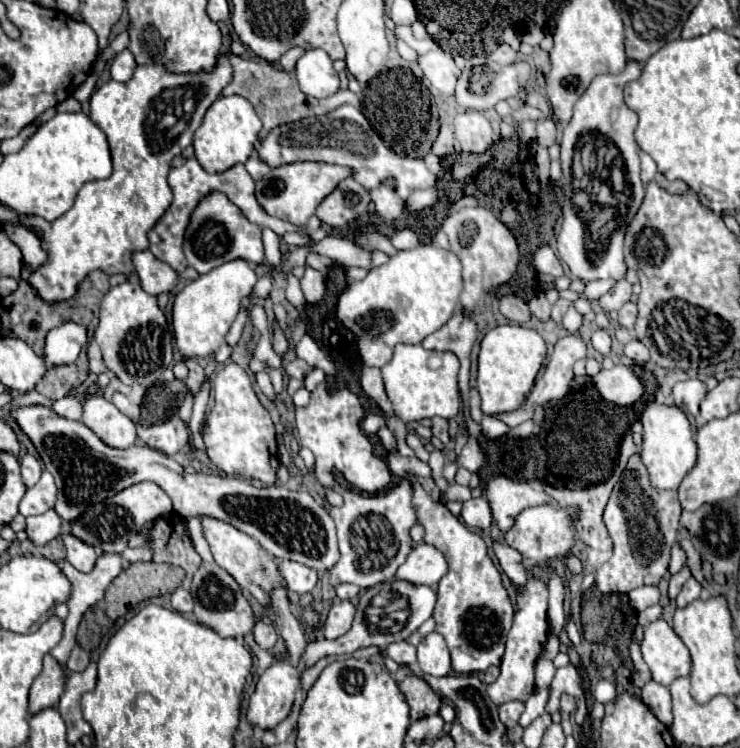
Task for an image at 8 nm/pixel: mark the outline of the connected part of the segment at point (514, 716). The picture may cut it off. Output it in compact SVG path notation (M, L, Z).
M511 701L511 703L503 703L499 705L499 719L503 721L505 727L515 727L519 721L519 715L523 713L525 705L521 701Z

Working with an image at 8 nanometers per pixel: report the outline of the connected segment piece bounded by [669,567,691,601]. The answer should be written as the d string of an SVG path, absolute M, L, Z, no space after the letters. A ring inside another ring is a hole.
M683 567L677 575L673 575L673 577L671 577L671 581L669 581L669 599L671 599L671 601L677 597L677 593L681 591L683 583L685 583L689 577L691 577L691 573L689 573L689 569L687 569L687 567Z

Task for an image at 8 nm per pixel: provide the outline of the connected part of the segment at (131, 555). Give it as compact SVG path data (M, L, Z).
M145 545L145 547L127 547L123 551L123 557L129 561L129 563L137 563L137 561L151 561L153 559L153 553L151 549Z

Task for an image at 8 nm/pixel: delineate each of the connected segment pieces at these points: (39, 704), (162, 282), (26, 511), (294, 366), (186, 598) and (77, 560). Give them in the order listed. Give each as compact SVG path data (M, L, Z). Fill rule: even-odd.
M45 655L43 671L35 677L29 691L29 713L37 713L45 707L57 707L65 691L65 683L67 673L61 667L61 663L55 657Z
M133 251L131 259L139 283L147 293L159 295L163 291L171 291L177 285L179 277L171 265L159 261L151 251Z
M43 471L39 483L35 487L27 489L25 497L21 499L19 513L25 515L25 517L45 513L47 509L51 509L55 505L55 493L57 493L57 487L55 487L55 481L53 481L51 473Z
M295 359L295 361L285 365L285 373L289 377L293 377L293 379L303 379L309 371L311 371L311 367L305 361L301 361L301 359Z
M177 587L173 593L171 593L171 605L175 611L179 613L189 613L193 611L193 597L187 589L183 587Z
M63 531L61 537L63 537L63 543L67 547L67 561L75 569L79 569L83 573L89 573L93 569L95 561L97 561L97 553L93 551L93 547L87 545L87 543L83 543L75 535L71 535L69 531Z

